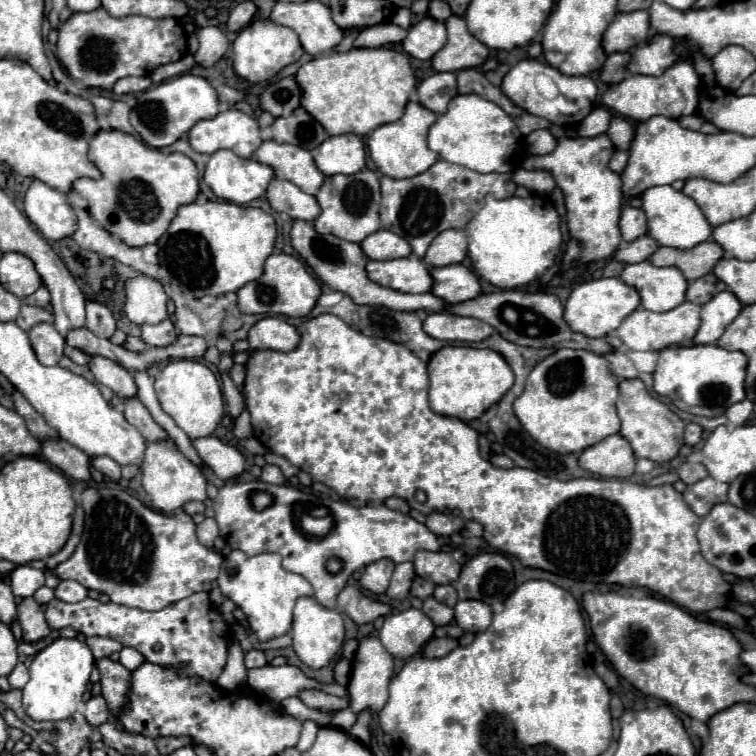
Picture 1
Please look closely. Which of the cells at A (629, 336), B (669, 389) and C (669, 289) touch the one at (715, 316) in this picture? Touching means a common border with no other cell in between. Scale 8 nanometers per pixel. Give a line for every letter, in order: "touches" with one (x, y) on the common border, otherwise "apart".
A: touches (699, 326)
B: touches (703, 344)
C: apart

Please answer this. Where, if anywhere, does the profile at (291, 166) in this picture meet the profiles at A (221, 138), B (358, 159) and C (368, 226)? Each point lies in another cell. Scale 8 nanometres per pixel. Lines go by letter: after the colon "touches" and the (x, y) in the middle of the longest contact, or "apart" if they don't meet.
A: touches (257, 148)
B: touches (316, 165)
C: touches (321, 185)

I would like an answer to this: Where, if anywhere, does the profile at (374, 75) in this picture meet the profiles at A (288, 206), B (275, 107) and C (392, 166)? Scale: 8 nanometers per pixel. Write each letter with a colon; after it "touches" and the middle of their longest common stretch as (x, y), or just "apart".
A: apart
B: touches (300, 90)
C: touches (388, 121)

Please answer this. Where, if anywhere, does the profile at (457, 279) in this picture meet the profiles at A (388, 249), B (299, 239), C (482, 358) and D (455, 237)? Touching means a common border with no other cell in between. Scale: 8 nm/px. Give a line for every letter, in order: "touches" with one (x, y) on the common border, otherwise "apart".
A: apart
B: touches (438, 297)
C: apart
D: touches (445, 265)

